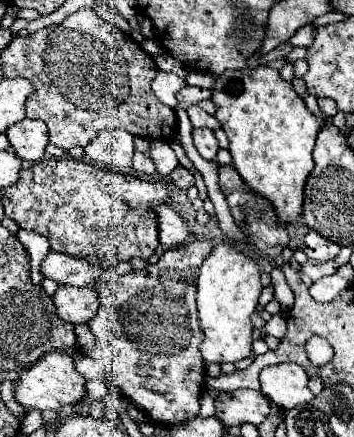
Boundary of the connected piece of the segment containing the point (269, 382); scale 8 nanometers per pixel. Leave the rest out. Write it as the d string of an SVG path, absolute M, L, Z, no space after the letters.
M280 363L262 369L260 391L284 409L294 409L314 399L308 389L308 375L296 363Z

